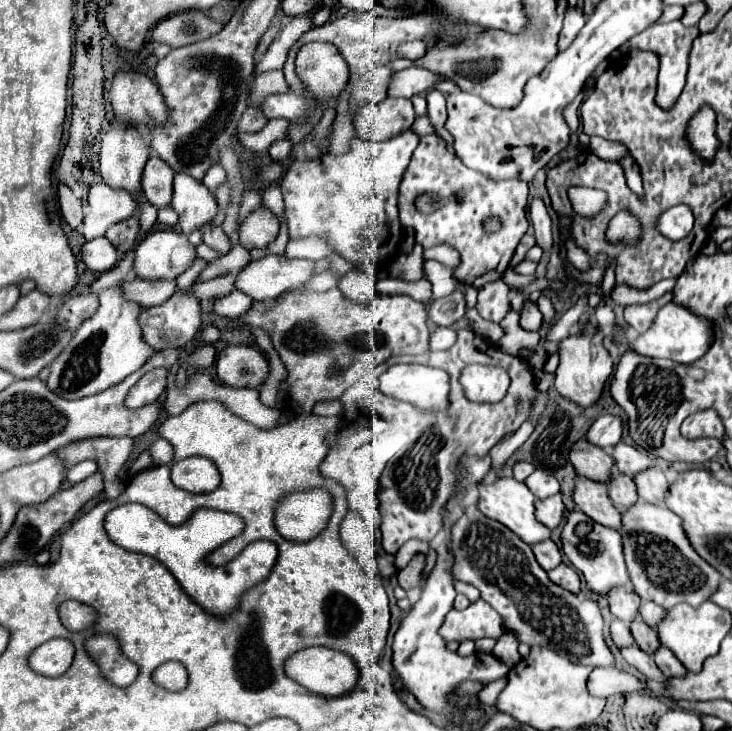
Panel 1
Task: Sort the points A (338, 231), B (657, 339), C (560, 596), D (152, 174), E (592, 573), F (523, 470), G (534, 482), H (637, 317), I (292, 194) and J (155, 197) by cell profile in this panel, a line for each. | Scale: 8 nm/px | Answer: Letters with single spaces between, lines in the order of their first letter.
A I
B
C
D J
E
F
G
H

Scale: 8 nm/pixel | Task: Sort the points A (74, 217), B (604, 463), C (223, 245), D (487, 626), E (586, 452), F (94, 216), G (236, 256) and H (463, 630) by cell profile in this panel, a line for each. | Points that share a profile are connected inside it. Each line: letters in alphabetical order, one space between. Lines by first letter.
A
B E
C
D H
F
G

